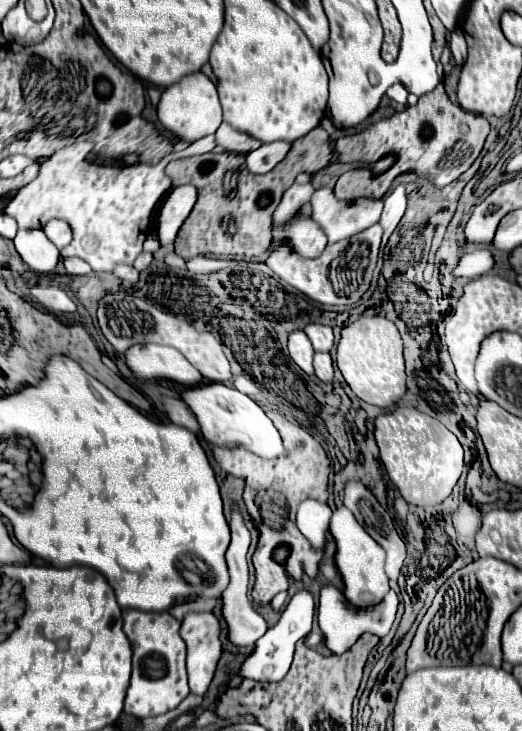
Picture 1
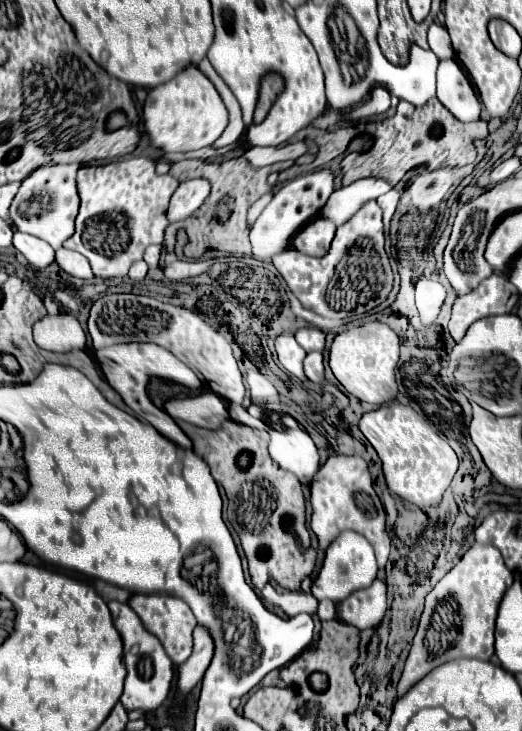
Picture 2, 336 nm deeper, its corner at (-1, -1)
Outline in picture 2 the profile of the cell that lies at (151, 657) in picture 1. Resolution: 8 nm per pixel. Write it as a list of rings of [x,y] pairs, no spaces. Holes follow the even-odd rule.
[[[109,602],[107,604],[113,616],[113,624],[119,630],[121,638],[123,638],[123,646],[125,646],[125,666],[127,666],[127,678],[125,678],[125,690],[121,696],[123,706],[131,712],[131,710],[145,710],[151,712],[155,708],[159,708],[165,698],[169,696],[171,690],[171,682],[173,682],[173,664],[169,660],[169,656],[165,654],[161,642],[143,628],[141,620],[137,618],[135,612],[131,612],[131,608],[127,604],[121,602]]]

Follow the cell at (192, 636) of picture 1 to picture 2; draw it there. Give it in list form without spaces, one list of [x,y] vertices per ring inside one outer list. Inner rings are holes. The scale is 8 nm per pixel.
[[[133,594],[127,604],[141,618],[145,630],[149,630],[159,638],[159,642],[163,644],[167,656],[173,660],[175,666],[185,662],[191,656],[191,650],[193,650],[191,634],[193,634],[193,628],[197,626],[197,620],[181,598],[175,598],[171,594]]]

